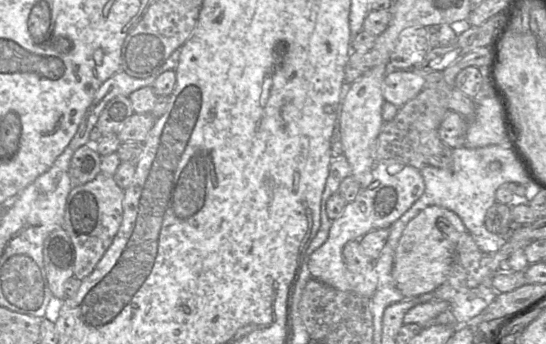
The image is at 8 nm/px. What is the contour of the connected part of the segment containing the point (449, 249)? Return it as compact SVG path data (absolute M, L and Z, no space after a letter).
M428 206L406 225L393 260L393 278L405 298L433 292L446 283L453 264L455 248L466 227L460 217L440 206Z

